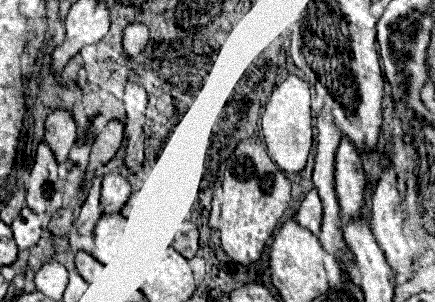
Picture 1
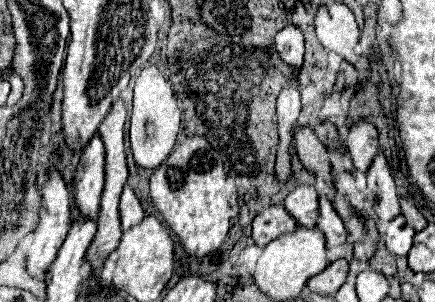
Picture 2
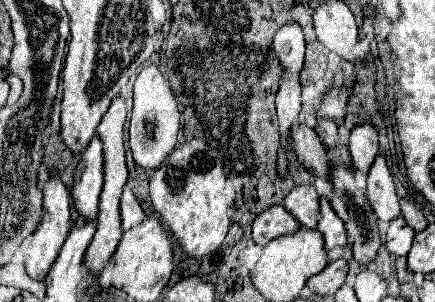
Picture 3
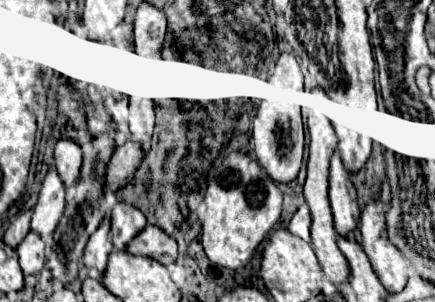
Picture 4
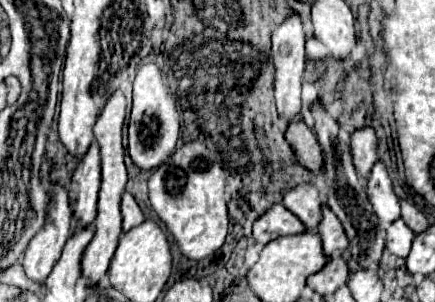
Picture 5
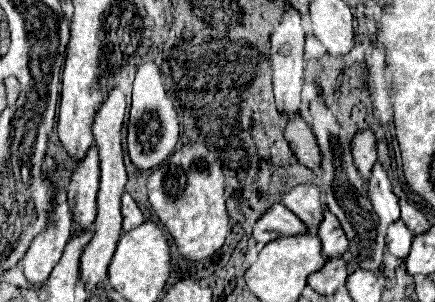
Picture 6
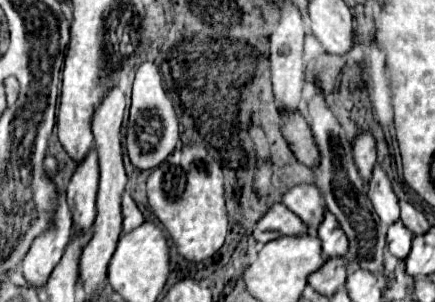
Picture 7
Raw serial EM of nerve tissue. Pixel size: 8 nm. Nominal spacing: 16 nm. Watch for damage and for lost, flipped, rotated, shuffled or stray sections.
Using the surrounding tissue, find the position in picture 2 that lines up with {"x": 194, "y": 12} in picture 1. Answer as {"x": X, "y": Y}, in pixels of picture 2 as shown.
{"x": 230, "y": 19}

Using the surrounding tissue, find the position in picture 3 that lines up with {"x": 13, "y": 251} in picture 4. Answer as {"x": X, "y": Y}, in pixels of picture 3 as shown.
{"x": 417, "y": 235}

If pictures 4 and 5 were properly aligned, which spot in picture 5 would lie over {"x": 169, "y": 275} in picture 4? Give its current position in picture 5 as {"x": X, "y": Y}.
{"x": 260, "y": 255}

